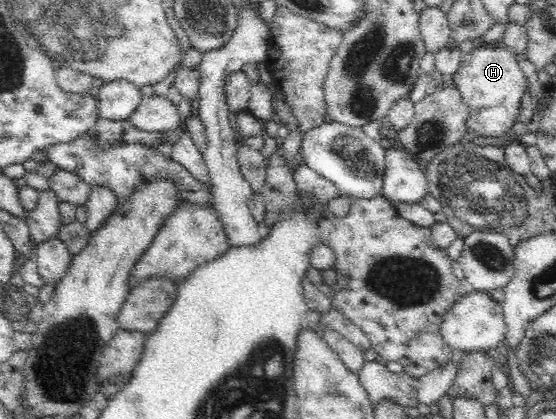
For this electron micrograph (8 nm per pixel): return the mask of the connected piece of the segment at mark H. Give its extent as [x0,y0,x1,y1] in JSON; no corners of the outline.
[449,44,527,138]

